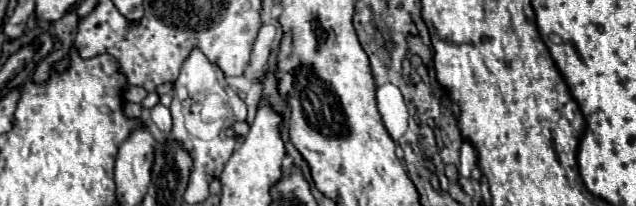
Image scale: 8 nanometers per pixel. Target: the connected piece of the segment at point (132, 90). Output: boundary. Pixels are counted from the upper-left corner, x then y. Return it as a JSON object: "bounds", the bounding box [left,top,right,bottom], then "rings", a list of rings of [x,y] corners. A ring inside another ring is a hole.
{"bounds":[123,86,147,102],"rings":[[[127,86],[123,96],[125,96],[127,102],[141,102],[147,96],[147,92],[143,88],[139,88],[139,86]]]}

